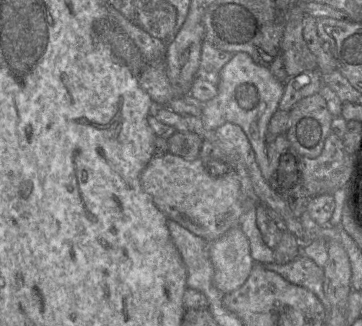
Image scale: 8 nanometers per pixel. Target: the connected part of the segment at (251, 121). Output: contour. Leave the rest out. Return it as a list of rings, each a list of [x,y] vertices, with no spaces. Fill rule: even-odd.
[[[244,52],[233,54],[220,71],[217,95],[202,103],[202,121],[204,127],[215,131],[224,123],[233,123],[241,127],[255,153],[261,174],[269,182],[271,169],[266,151],[265,135],[270,119],[278,110],[284,93],[284,83],[270,72],[268,67],[256,64],[250,55]]]

